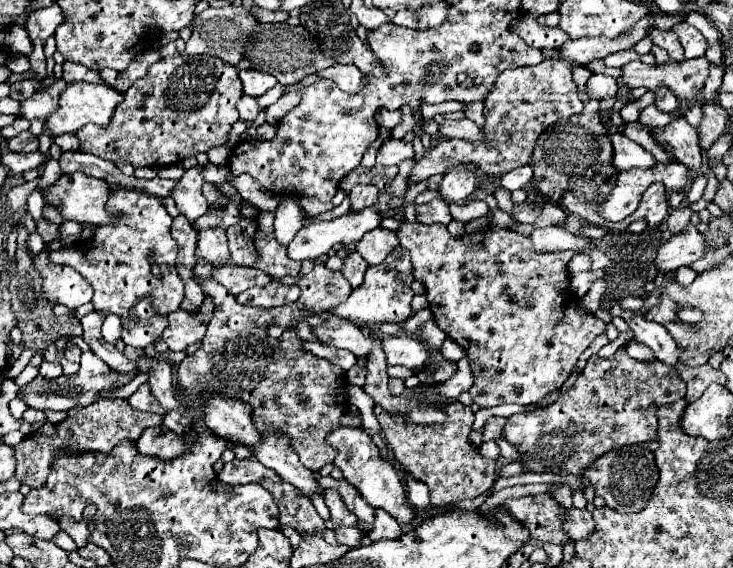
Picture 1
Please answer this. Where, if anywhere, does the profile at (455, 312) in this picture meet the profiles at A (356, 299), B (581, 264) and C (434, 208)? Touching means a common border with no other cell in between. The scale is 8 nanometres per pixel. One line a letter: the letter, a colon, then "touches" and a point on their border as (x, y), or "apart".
A: touches (410, 259)
B: touches (567, 264)
C: touches (432, 224)

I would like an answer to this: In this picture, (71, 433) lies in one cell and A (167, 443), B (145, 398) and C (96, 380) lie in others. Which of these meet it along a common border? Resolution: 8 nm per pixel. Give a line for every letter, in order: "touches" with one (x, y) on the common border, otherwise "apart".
A: touches (146, 428)
B: touches (142, 410)
C: touches (84, 406)

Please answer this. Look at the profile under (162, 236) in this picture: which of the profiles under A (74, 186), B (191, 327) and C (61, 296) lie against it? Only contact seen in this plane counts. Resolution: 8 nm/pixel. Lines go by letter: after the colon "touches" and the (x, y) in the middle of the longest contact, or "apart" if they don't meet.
A: touches (108, 210)
B: touches (166, 320)
C: touches (74, 270)

